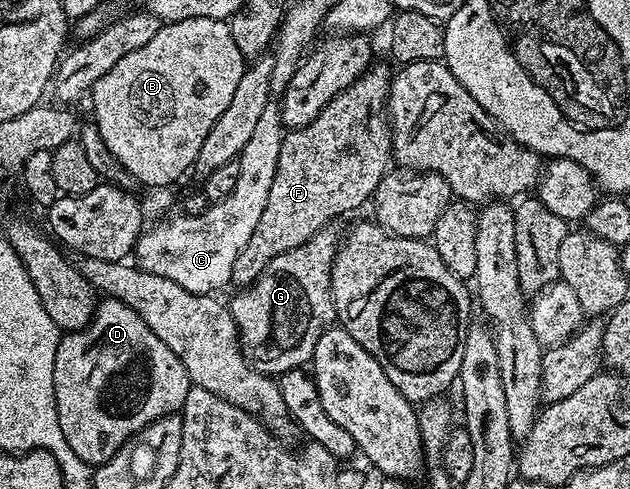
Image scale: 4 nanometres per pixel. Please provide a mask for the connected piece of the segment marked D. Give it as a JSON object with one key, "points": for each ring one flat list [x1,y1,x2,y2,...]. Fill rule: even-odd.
{"points":[[112,297,100,300,96,304,93,319,85,328,72,333,63,333,59,338,57,359,53,359,53,391,57,399,57,415,61,423,61,431,65,431,65,439,69,443,69,447,73,447,75,454,86,465,92,467,103,465,109,459,113,459,113,455,117,455,117,451,128,444,135,434,140,433,145,427,149,427,155,421,160,421,162,417,178,414,185,403,185,395,189,395,191,388,193,386,185,371,185,363,181,363,181,359,177,359,177,355,173,355,173,351,169,351,169,347,165,347,165,343,161,343,161,339,157,339,157,335,153,335,153,331,149,331,149,323,145,323,145,319,141,319,141,315,137,315,137,311,133,311,133,307]]}

